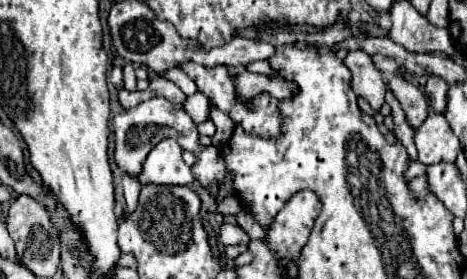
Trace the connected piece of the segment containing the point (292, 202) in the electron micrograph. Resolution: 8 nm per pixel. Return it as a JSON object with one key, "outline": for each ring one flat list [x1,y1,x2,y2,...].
{"outline":[[300,190,284,204,284,208,276,214,272,224,266,228,266,246,272,250,274,260,292,260,294,262,300,256,304,244,308,242,308,236,312,232,318,212,320,212,320,200,312,190]]}

